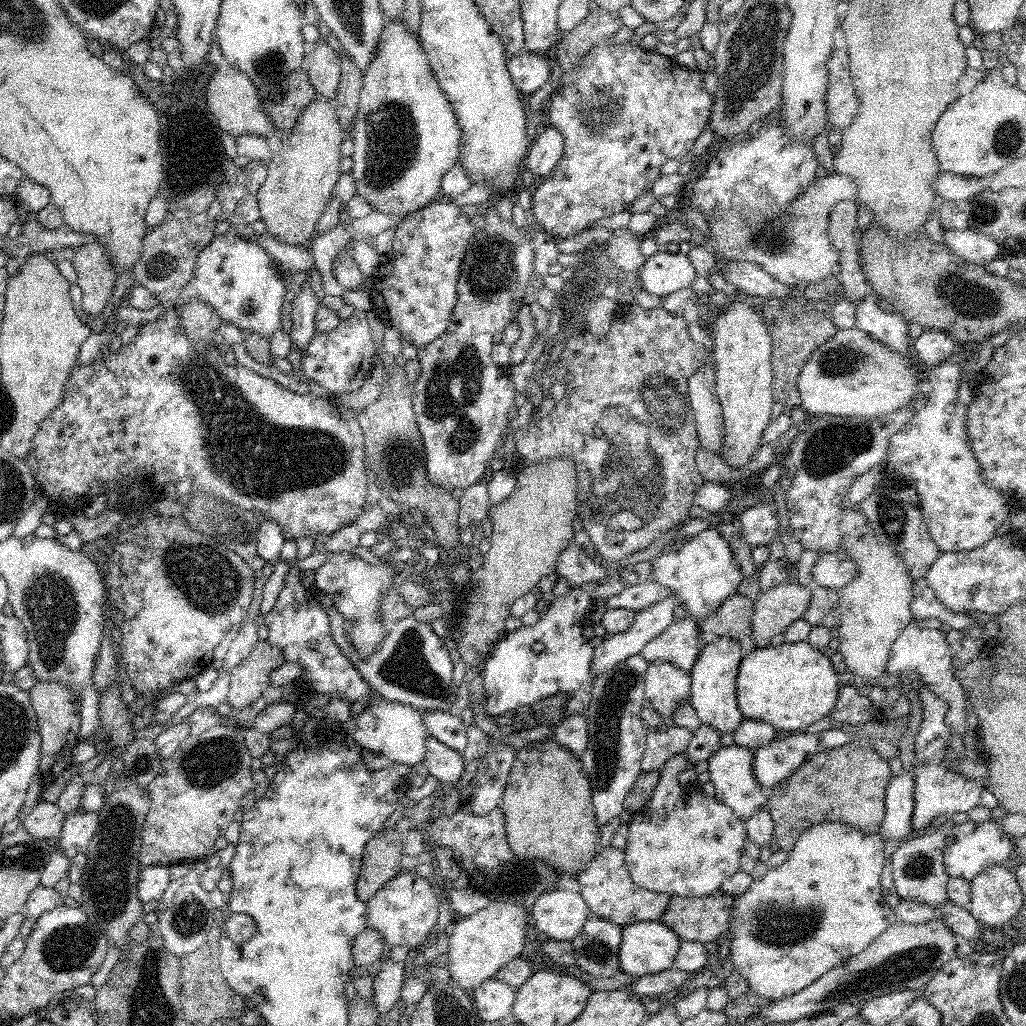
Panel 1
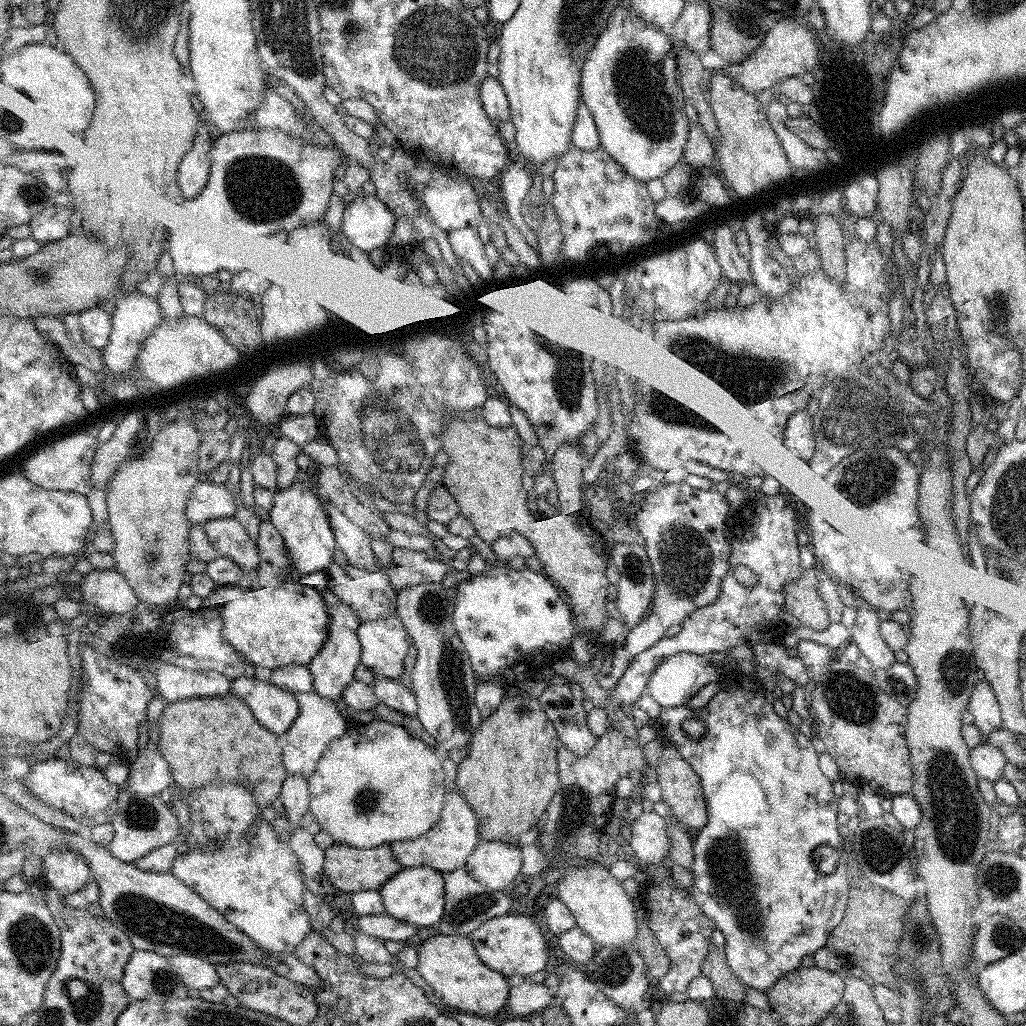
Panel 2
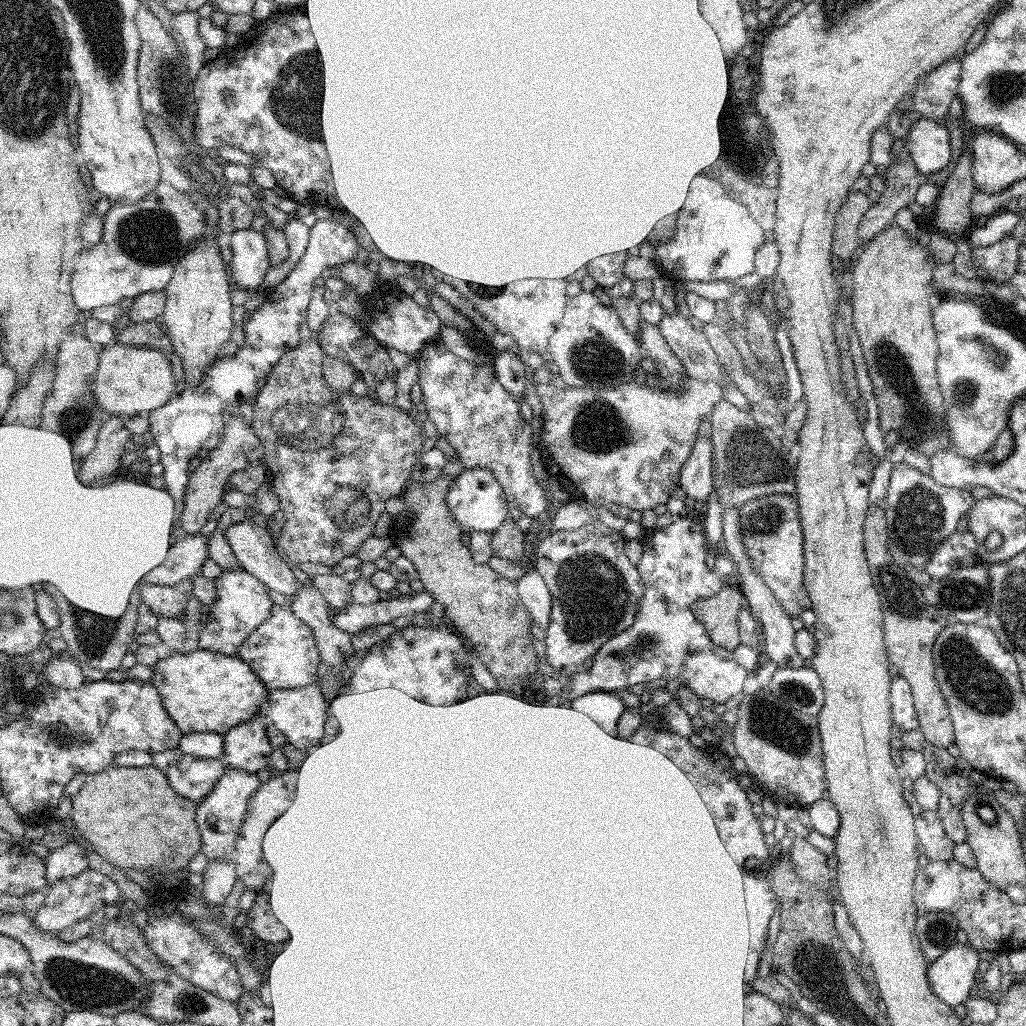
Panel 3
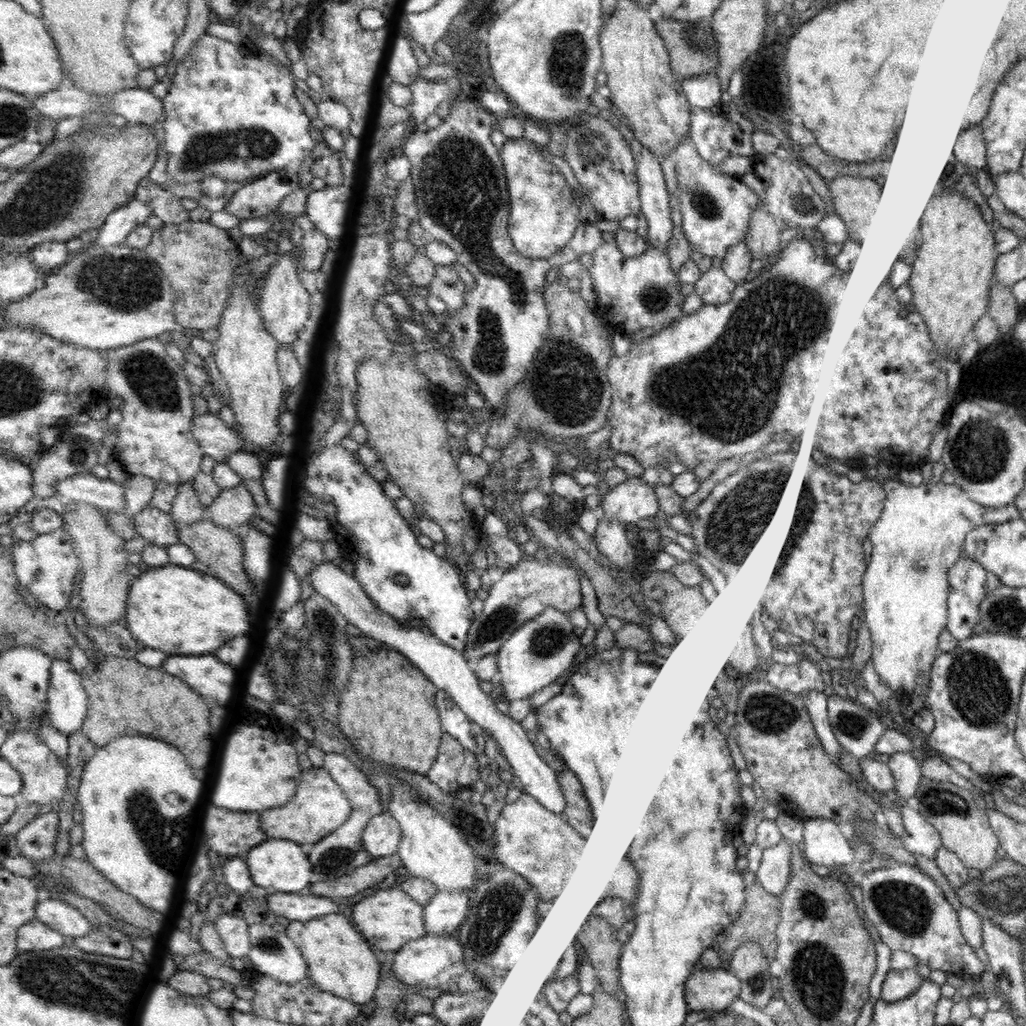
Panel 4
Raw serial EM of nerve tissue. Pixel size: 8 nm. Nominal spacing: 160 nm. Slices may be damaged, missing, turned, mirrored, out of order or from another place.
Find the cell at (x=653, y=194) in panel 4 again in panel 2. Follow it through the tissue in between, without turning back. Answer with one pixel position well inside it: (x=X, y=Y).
(x=737, y=269)

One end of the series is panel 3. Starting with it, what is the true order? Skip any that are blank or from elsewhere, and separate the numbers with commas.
3, 2, 1, 4

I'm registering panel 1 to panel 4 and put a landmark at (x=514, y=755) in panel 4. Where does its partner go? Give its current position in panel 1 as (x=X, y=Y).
(x=426, y=826)

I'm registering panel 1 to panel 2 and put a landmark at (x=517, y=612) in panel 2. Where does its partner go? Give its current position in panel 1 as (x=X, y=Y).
(x=538, y=675)

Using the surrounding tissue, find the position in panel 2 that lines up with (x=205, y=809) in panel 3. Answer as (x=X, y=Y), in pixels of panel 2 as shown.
(x=281, y=750)

